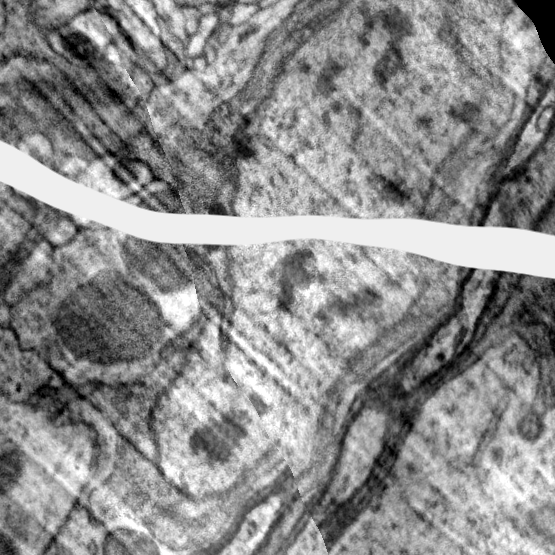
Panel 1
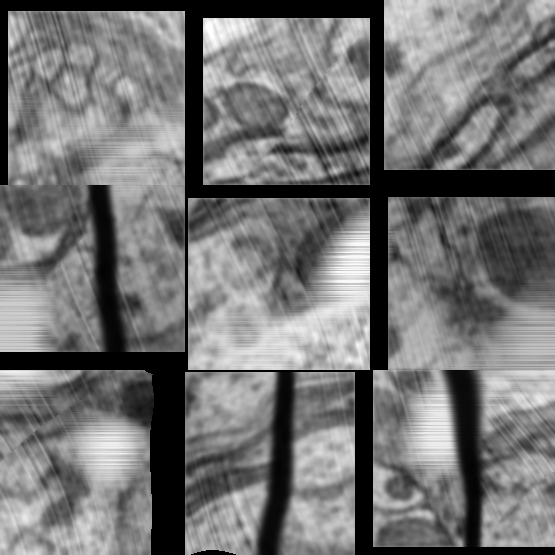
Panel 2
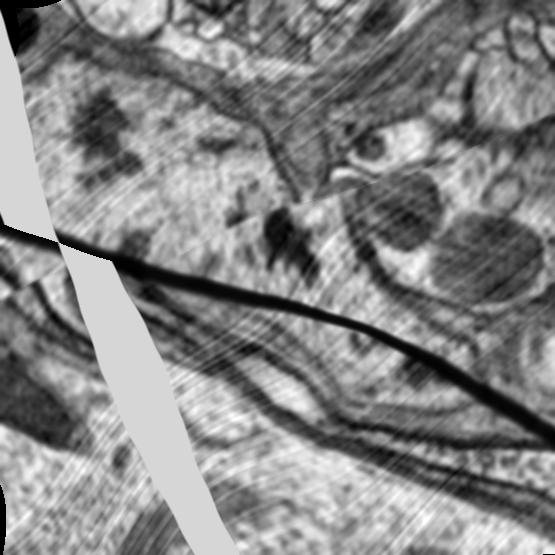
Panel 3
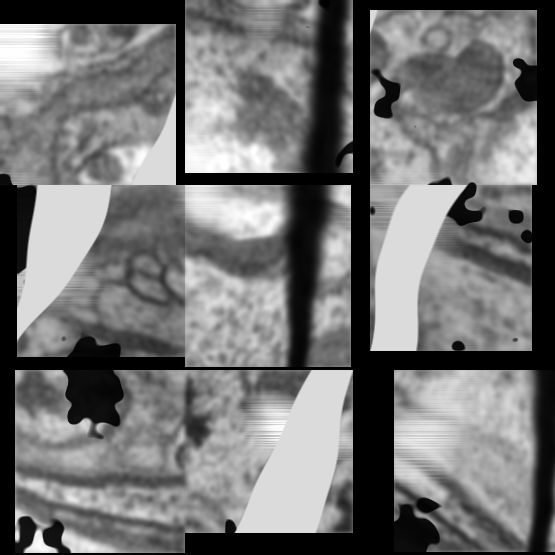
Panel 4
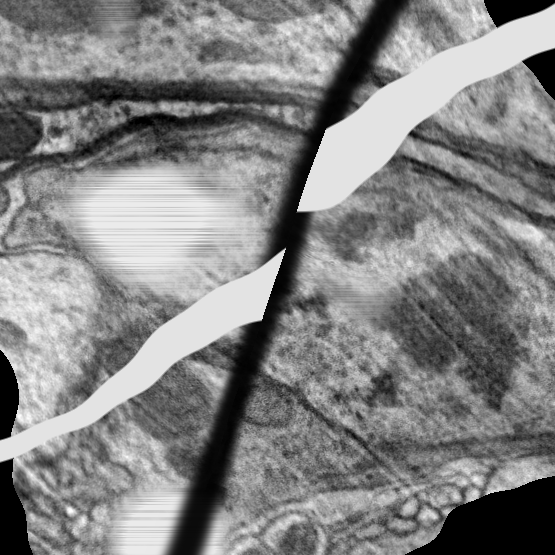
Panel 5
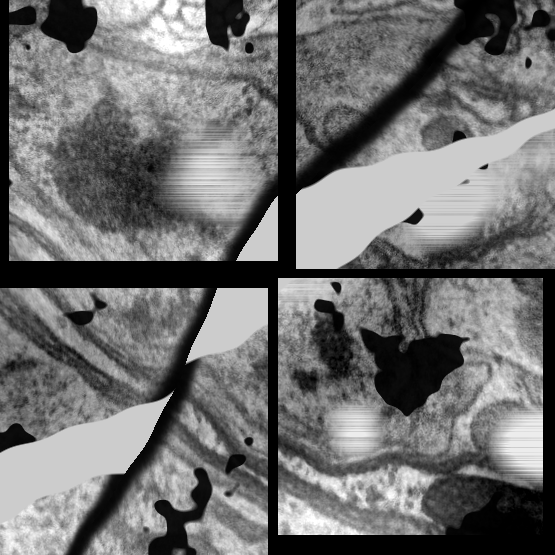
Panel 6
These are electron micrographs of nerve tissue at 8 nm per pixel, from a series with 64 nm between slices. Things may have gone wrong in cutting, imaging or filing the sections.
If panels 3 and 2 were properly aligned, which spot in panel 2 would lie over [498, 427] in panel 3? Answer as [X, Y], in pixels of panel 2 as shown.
[314, 132]

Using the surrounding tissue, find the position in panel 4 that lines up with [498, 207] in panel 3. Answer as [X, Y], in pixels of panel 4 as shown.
[433, 47]

